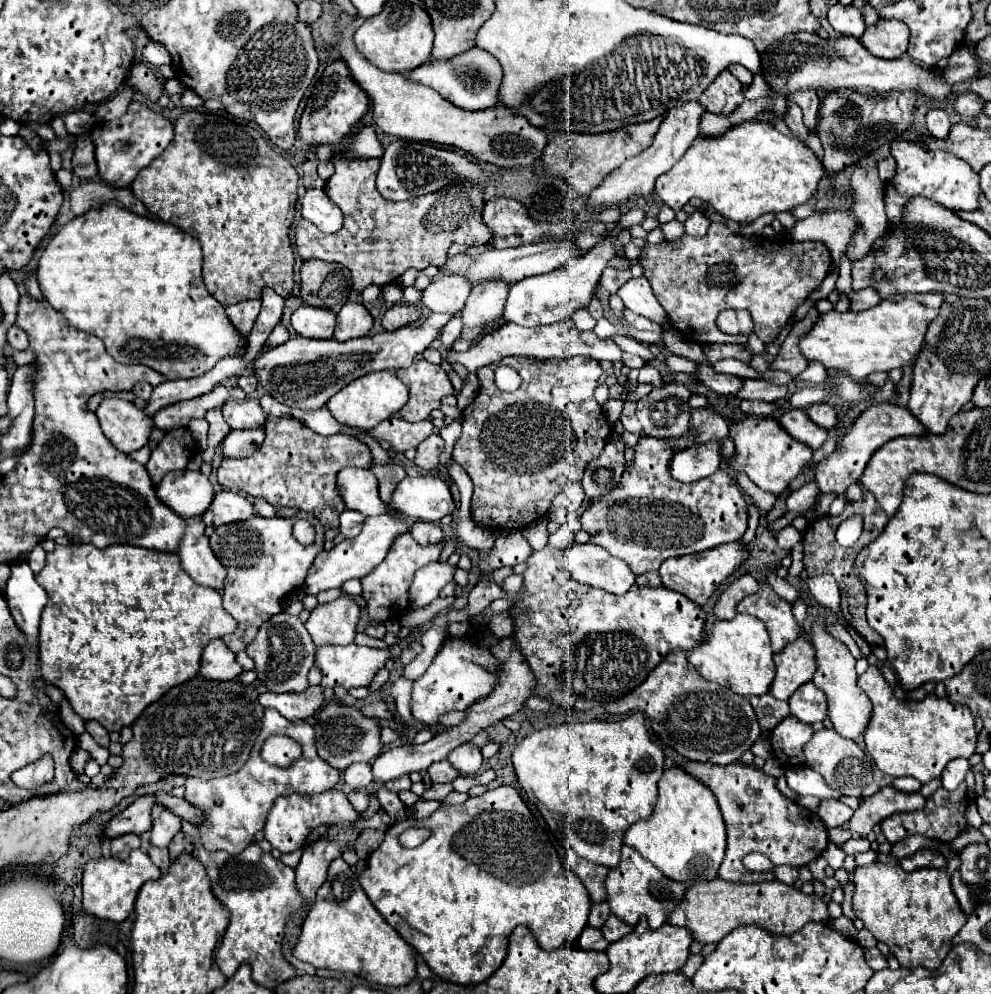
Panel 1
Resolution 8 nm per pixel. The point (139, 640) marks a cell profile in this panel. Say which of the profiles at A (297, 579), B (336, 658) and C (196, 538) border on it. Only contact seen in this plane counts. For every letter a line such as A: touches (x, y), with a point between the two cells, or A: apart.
A: touches (228, 613)
B: apart
C: touches (191, 577)

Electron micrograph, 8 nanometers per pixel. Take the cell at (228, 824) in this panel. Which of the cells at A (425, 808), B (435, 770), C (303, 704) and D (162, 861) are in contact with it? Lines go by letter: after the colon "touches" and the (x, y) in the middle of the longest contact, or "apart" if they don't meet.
A: apart
B: apart
C: touches (283, 716)
D: apart

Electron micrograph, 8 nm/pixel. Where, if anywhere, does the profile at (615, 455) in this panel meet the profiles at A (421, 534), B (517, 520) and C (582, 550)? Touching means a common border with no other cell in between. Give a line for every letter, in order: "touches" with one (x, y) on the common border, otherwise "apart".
A: apart
B: touches (596, 457)
C: apart

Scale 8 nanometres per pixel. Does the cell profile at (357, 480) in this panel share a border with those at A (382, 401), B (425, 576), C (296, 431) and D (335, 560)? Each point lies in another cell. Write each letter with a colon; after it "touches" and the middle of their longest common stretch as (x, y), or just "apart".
A: apart
B: apart
C: touches (336, 479)
D: touches (376, 515)

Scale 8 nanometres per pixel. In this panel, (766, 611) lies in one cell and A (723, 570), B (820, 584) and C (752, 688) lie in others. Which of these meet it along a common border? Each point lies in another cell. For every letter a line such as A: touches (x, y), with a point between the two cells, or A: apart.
A: apart
B: apart
C: touches (765, 627)

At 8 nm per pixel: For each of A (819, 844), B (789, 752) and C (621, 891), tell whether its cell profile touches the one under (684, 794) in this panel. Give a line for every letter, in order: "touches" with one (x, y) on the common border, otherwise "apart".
A: touches (718, 808)
B: apart
C: touches (654, 865)

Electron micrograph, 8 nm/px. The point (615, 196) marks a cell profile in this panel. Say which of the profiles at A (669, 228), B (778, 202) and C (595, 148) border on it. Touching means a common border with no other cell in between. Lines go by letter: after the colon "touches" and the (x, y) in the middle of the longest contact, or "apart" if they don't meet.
A: apart
B: touches (673, 165)
C: touches (629, 158)

